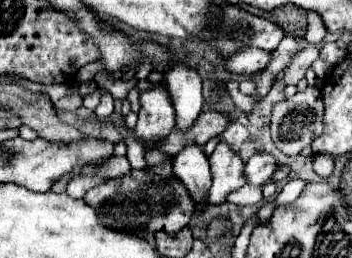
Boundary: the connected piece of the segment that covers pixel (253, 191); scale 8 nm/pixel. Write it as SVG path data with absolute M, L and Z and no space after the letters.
M244 185L228 195L227 202L240 206L254 205L263 199L262 187Z

